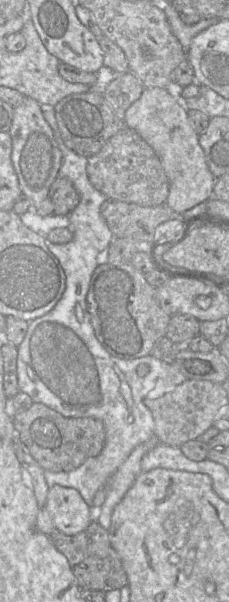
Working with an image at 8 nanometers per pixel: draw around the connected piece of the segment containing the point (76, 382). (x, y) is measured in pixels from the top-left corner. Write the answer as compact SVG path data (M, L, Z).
M40 106L62 153L58 177L72 182L80 200L68 215L68 228L73 233L73 239L65 244L46 241L48 249L58 259L65 273L66 286L52 310L29 322L24 340L17 346L17 383L19 391L28 394L34 402L42 403L65 417L92 417L103 422L106 439L98 455L88 458L78 468L68 472L44 470L49 488L54 485L74 488L91 507L96 492L106 488L134 448L154 436L153 416L144 400L161 397L174 390L186 378L173 364L161 361L151 354L129 360L116 358L97 340L87 310L86 296L92 274L98 266L97 255L114 239L100 214L100 207L107 198L90 183L86 172L87 158L65 146L54 107Z

